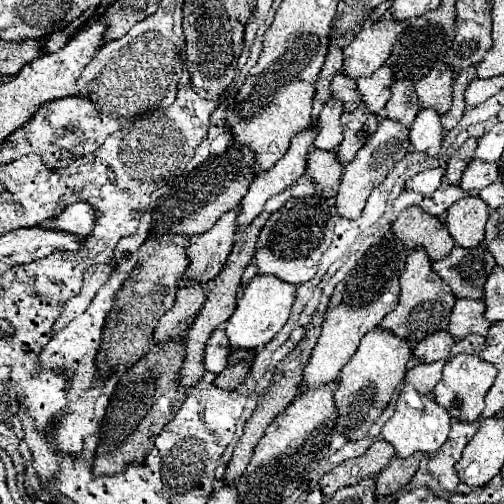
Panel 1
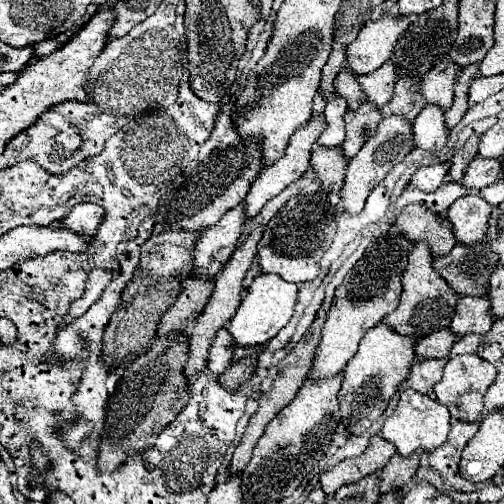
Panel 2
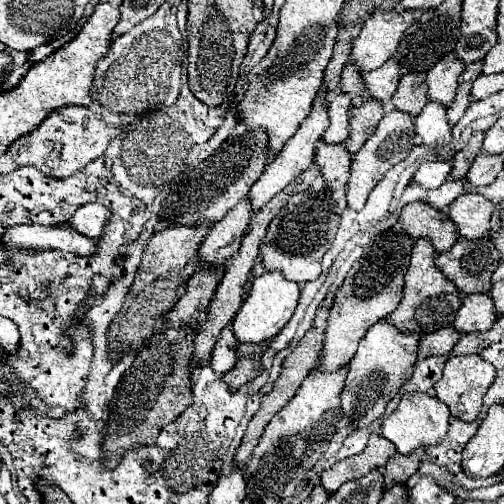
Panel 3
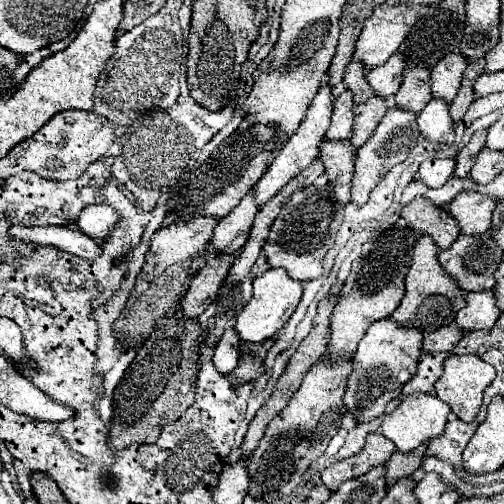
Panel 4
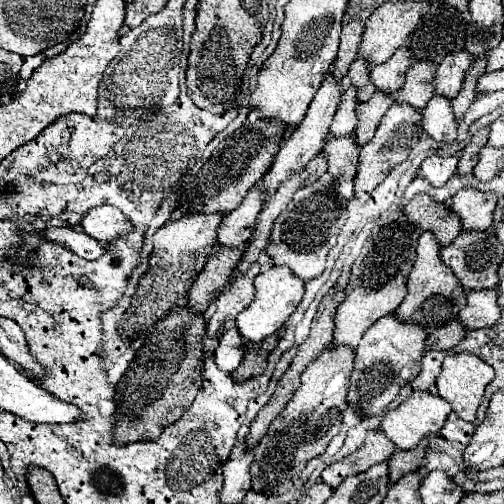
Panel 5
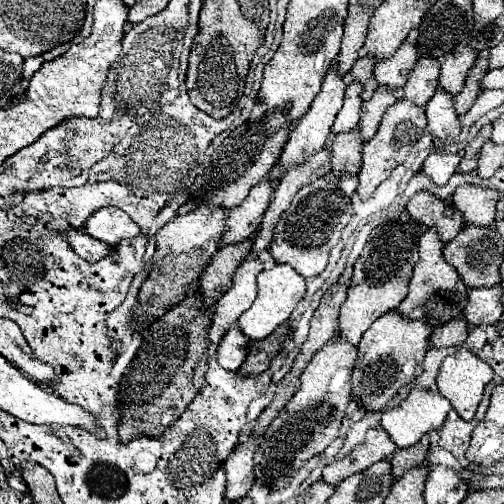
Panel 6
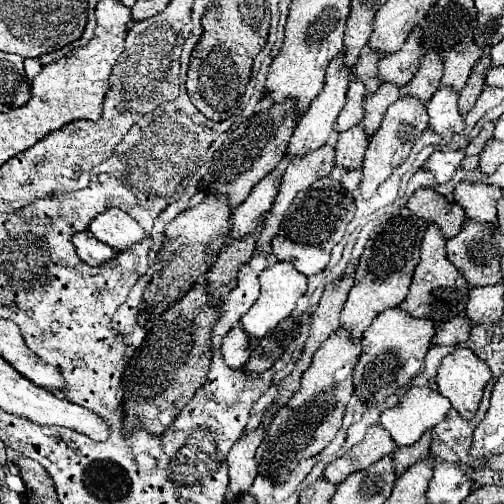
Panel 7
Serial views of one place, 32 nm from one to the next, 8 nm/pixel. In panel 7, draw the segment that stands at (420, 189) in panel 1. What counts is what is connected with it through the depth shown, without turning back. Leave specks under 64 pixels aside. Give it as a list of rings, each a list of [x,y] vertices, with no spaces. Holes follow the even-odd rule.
[[[434,152],[430,154],[430,158],[426,160],[426,170],[434,174],[436,184],[446,184],[454,170],[460,166],[464,158],[464,152]]]

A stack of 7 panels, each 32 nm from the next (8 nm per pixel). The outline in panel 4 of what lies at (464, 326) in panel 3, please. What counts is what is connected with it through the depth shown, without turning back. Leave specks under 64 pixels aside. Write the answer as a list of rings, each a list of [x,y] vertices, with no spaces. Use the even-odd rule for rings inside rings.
[[[492,290],[488,292],[470,292],[466,294],[466,306],[458,310],[456,326],[464,332],[472,330],[490,330],[498,320],[500,310],[496,308],[496,300]]]

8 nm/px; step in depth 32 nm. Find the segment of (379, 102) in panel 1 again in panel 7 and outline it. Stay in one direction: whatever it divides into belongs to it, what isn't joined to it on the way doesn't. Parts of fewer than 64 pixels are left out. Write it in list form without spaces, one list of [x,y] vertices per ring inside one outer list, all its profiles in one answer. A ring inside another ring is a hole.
[[[410,34],[410,38],[398,52],[378,60],[378,78],[382,82],[396,84],[402,88],[416,72],[420,56],[422,56],[420,34]]]

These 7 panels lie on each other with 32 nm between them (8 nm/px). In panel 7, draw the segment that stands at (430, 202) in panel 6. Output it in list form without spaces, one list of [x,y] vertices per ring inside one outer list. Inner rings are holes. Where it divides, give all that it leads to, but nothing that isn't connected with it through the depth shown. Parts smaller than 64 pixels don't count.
[[[430,188],[416,190],[408,200],[408,208],[412,214],[420,216],[428,224],[436,224],[446,240],[454,238],[460,232],[466,218],[456,202],[436,194]]]

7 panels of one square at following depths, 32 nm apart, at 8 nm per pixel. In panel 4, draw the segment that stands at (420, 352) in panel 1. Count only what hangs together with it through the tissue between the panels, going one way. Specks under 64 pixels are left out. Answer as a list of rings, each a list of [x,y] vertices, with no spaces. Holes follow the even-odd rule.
[[[448,324],[448,326],[438,328],[438,330],[424,336],[422,352],[424,354],[428,354],[428,352],[450,352],[462,336],[464,336],[464,332],[456,324]]]

